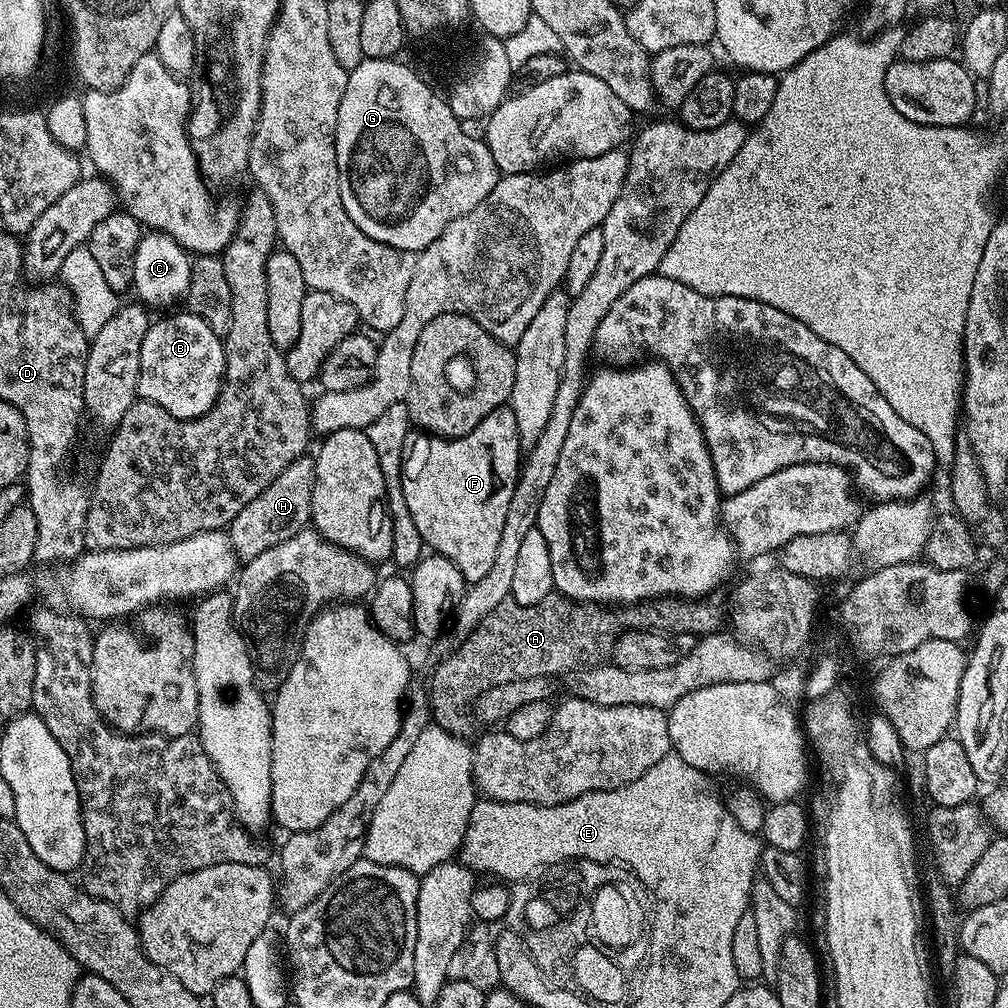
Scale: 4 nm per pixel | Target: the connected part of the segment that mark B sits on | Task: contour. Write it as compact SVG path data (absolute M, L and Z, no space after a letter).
M187 310L175 312L161 315L161 320L153 319L146 338L142 338L138 396L162 406L174 418L193 420L211 410L220 396L224 384L224 342L202 317Z

